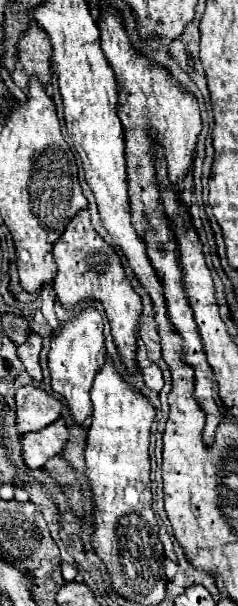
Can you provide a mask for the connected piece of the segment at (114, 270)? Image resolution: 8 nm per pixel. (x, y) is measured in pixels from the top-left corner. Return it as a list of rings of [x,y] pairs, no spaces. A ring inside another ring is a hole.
[[[84,209],[84,211],[80,211],[80,215],[72,217],[68,227],[64,229],[64,235],[60,235],[60,239],[56,241],[56,247],[52,253],[54,253],[56,265],[58,265],[58,271],[54,277],[54,289],[56,289],[60,303],[64,303],[66,307],[72,307],[74,303],[78,303],[86,297],[94,297],[94,299],[102,301],[108,321],[110,321],[110,327],[112,327],[114,343],[116,343],[120,355],[124,357],[128,371],[132,373],[136,369],[136,359],[134,359],[136,349],[138,349],[136,327],[138,327],[138,319],[142,313],[142,301],[140,301],[140,295],[130,285],[128,277],[124,275],[124,267],[120,263],[120,257],[112,249],[112,245],[108,245],[90,225],[90,209]],[[96,255],[100,255],[104,261],[92,263],[90,259]]]

